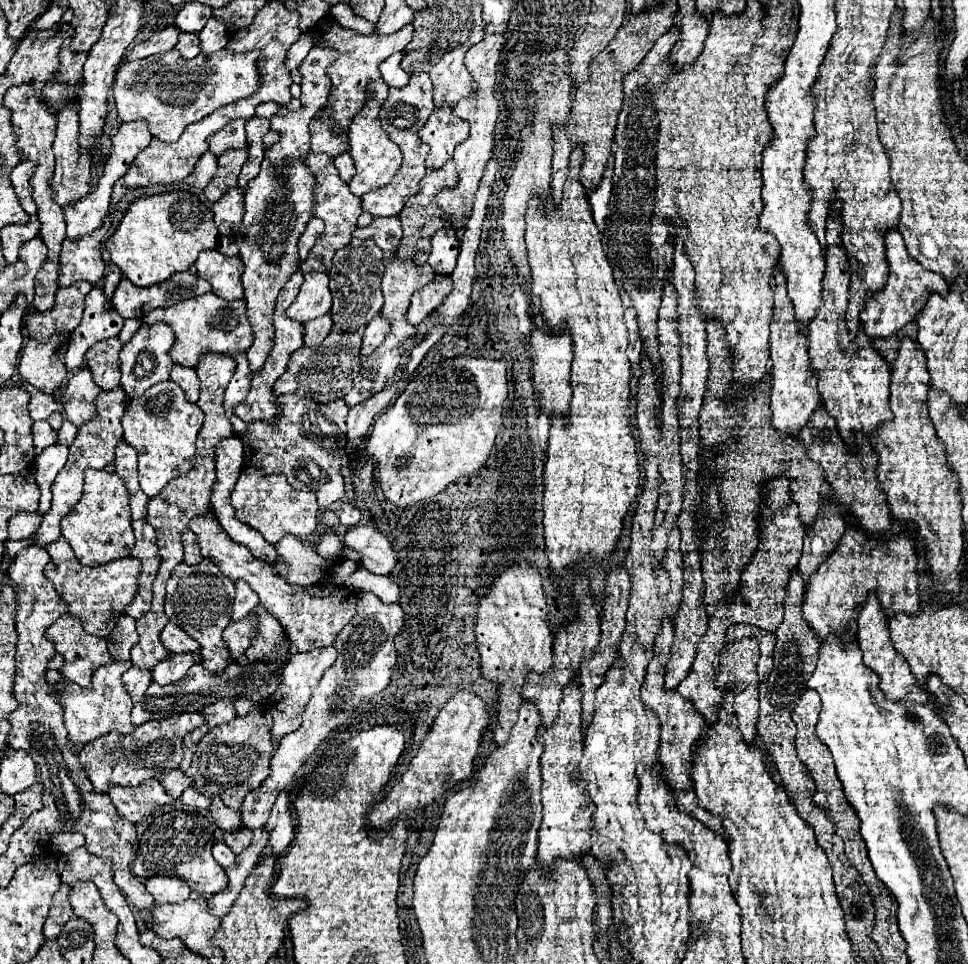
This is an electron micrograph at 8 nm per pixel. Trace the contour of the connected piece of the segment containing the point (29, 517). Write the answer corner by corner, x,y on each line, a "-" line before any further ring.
35,512
35,514
17,514
9,522
9,538
13,538
13,540
29,538
39,528
41,518
43,516
39,512

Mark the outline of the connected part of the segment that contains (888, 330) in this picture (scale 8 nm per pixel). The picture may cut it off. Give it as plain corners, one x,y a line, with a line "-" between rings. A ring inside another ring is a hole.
889,228
887,234
885,234
885,256
887,256
887,262
889,262
887,284
877,294
867,296
865,306
861,310
861,320
865,324
865,332
871,338
889,338
889,336
893,336
907,322
911,322
915,318
915,314
919,314
923,310
927,298
933,292
939,292
939,294
949,292
949,284
943,280
943,276
939,276
937,272
925,270
917,260
913,260
907,254
903,236
899,234
897,228

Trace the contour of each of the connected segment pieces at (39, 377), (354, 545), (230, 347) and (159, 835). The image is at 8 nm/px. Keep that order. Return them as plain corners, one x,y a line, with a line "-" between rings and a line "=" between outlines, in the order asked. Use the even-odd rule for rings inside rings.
59,336
51,338
51,342
47,344
27,340
19,362
19,372
37,390
53,394
63,384
67,374
63,366
65,352
67,352
67,340
=
357,524
347,530
345,546
359,552
359,566
371,574
389,574
395,566
391,542
371,524
=
213,292
195,296
189,300
181,300
169,308
157,308
149,312
147,316
143,316
143,322
149,326
157,322
171,326
175,334
175,342
169,352
169,358
175,364
187,366
187,368
193,368
195,362
199,362
199,354
203,350
235,356
239,350
247,350
253,342
251,324
247,322
247,314
245,314
245,302
243,300
227,302
227,300
217,298
=
181,810
165,812
161,818
153,820
143,832
131,870
139,878
177,876
183,878
193,890
199,890
207,896
217,894
227,886
227,874
211,856
211,848
215,842
213,832
215,826
209,810
197,810
193,814

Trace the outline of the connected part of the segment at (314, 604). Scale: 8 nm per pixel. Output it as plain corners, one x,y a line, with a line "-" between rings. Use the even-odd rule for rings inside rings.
211,512
205,516
191,518
189,530
197,536
203,558
211,560
233,582
245,580
259,594
261,604
271,614
275,614
275,618
287,630
289,640
297,646
299,652
309,652
313,648
331,646
335,642
337,634
355,616
355,596
347,588
339,588
339,590
335,590
335,594
331,594
327,598
313,598
309,594
295,594
291,590
291,586
287,582
283,582
283,578
273,570
271,564
253,558
253,554
245,546
231,542
231,538
227,538
225,530
219,526
219,522
213,518

